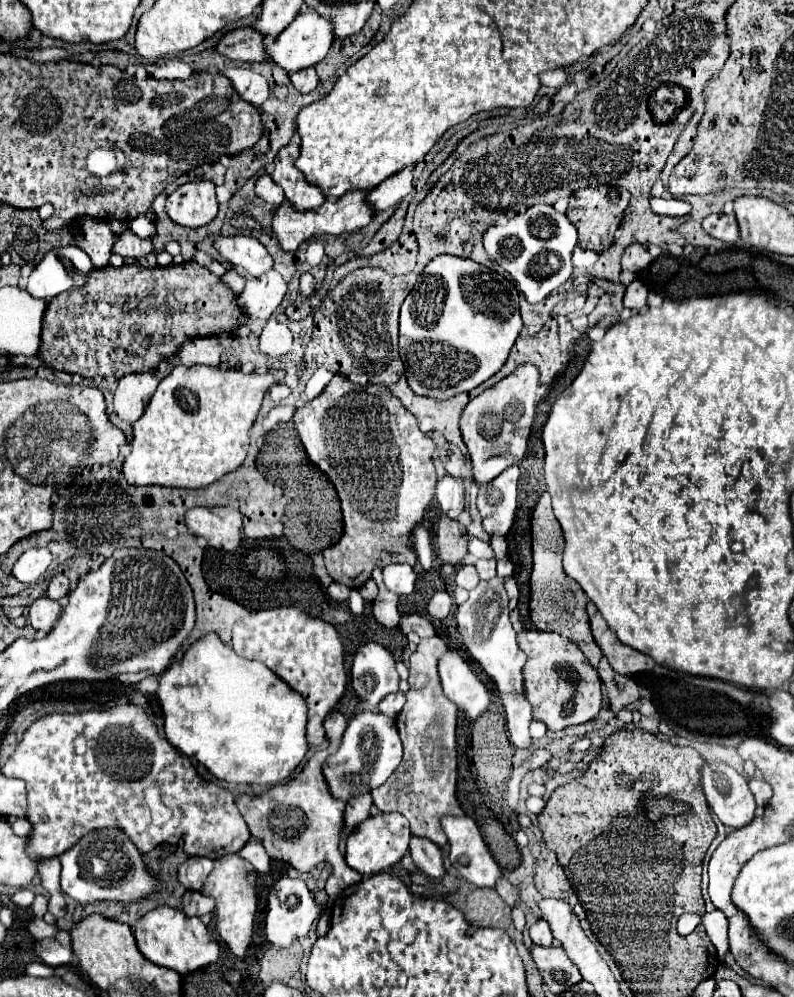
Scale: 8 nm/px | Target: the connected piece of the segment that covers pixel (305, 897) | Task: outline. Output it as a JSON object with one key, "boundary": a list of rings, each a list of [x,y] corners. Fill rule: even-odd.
{"boundary":[[[289,876],[285,878],[279,878],[275,882],[275,886],[271,888],[269,892],[269,898],[267,898],[267,918],[265,918],[265,934],[267,934],[267,940],[275,946],[281,946],[281,948],[287,948],[291,946],[297,938],[303,938],[309,930],[311,930],[311,924],[319,918],[319,912],[321,912],[321,906],[315,902],[313,894],[307,890],[305,882],[303,880],[293,880]]]}

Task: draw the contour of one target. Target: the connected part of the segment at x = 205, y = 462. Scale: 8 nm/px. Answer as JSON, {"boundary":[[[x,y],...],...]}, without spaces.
{"boundary":[[[183,364],[175,366],[171,374],[167,374],[157,392],[153,394],[153,398],[149,400],[149,406],[145,408],[145,414],[141,416],[141,420],[137,420],[133,424],[133,440],[131,440],[131,454],[127,456],[125,464],[123,464],[123,474],[127,478],[129,484],[133,486],[175,486],[175,488],[205,488],[213,482],[217,482],[219,478],[223,478],[225,474],[233,472],[235,468],[239,468],[247,456],[247,450],[249,450],[249,430],[257,418],[257,412],[261,408],[261,400],[265,396],[265,392],[279,384],[283,380],[283,370],[275,370],[275,372],[265,372],[265,374],[243,374],[241,370],[227,370],[227,372],[221,372],[219,368],[209,368],[209,366],[193,366],[193,368],[185,368]]]}

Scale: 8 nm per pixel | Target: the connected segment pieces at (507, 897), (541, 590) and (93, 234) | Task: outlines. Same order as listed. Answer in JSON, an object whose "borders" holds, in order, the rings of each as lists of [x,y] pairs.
{"borders":[[[[501,876],[501,880],[497,880],[497,884],[495,884],[495,890],[497,890],[497,894],[509,904],[509,906],[515,906],[517,904],[517,900],[519,900],[519,894],[517,894],[517,888],[505,878],[505,876]]],[[[545,496],[539,498],[533,516],[531,516],[531,536],[533,536],[533,572],[531,572],[531,600],[529,600],[529,610],[531,610],[531,622],[545,632],[557,632],[561,636],[571,638],[587,656],[587,660],[597,668],[601,660],[601,650],[595,644],[589,628],[589,618],[585,612],[587,596],[583,588],[569,578],[563,572],[561,566],[561,554],[563,554],[563,532],[553,514],[545,514]]],[[[81,216],[77,220],[79,228],[71,230],[75,238],[75,246],[79,246],[91,258],[95,268],[103,268],[109,264],[109,256],[113,254],[113,244],[117,240],[107,220],[97,220],[91,216]]]]}

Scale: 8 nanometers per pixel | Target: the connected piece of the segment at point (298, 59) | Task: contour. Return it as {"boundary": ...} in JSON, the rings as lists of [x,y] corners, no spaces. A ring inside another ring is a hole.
{"boundary":[[[303,8],[295,20],[271,42],[267,44],[267,52],[271,56],[271,60],[281,66],[287,74],[293,74],[297,70],[303,70],[303,68],[309,68],[309,66],[315,66],[317,62],[321,62],[331,44],[333,44],[333,24],[329,18],[321,18],[319,12],[313,12],[313,8]]]}

